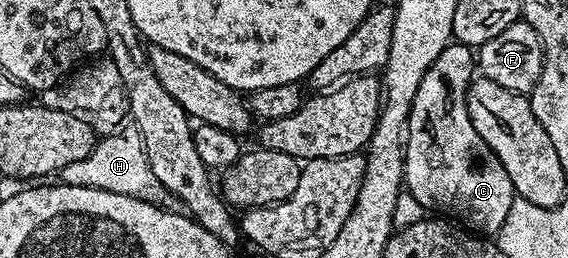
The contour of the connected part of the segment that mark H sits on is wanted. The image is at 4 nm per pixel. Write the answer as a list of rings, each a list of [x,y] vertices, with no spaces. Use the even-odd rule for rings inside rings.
[[[131,121],[124,122],[114,133],[102,136],[91,154],[83,161],[71,162],[65,166],[59,177],[66,186],[103,188],[105,191],[118,192],[121,195],[131,195],[133,199],[155,204],[176,215],[188,214],[183,201],[172,195],[155,177],[155,173],[151,172],[138,127]]]

